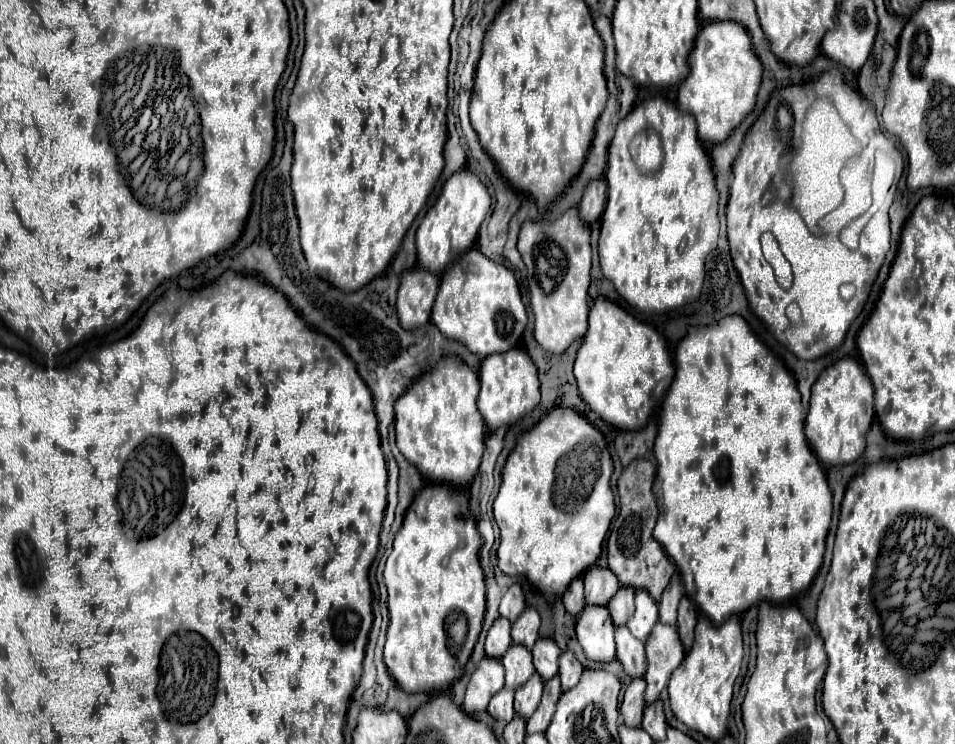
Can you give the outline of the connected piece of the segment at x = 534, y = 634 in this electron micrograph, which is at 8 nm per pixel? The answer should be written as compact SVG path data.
M526 607L526 611L512 623L512 639L516 645L524 645L526 649L532 649L538 639L538 627L540 627L540 615L534 607Z

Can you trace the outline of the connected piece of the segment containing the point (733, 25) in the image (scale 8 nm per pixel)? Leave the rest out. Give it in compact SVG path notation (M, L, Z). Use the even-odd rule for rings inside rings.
M712 21L696 37L696 47L690 53L690 73L678 89L678 109L696 117L702 143L724 143L754 109L760 81L762 63L752 49L748 31L736 21Z

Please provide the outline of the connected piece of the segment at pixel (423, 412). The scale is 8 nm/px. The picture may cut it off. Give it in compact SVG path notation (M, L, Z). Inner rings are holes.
M444 357L436 369L428 371L426 375L418 377L406 393L396 401L396 445L402 451L402 455L418 467L418 471L432 479L452 485L468 485L474 475L478 473L482 455L484 455L484 439L488 435L484 419L476 407L476 399L480 393L480 379L478 375L456 357Z

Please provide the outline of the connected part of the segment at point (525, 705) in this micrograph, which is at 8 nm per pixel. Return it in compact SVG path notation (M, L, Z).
M534 673L528 683L524 683L522 687L516 689L516 701L514 701L514 709L520 717L524 719L530 719L540 703L540 697L542 697L542 679Z

